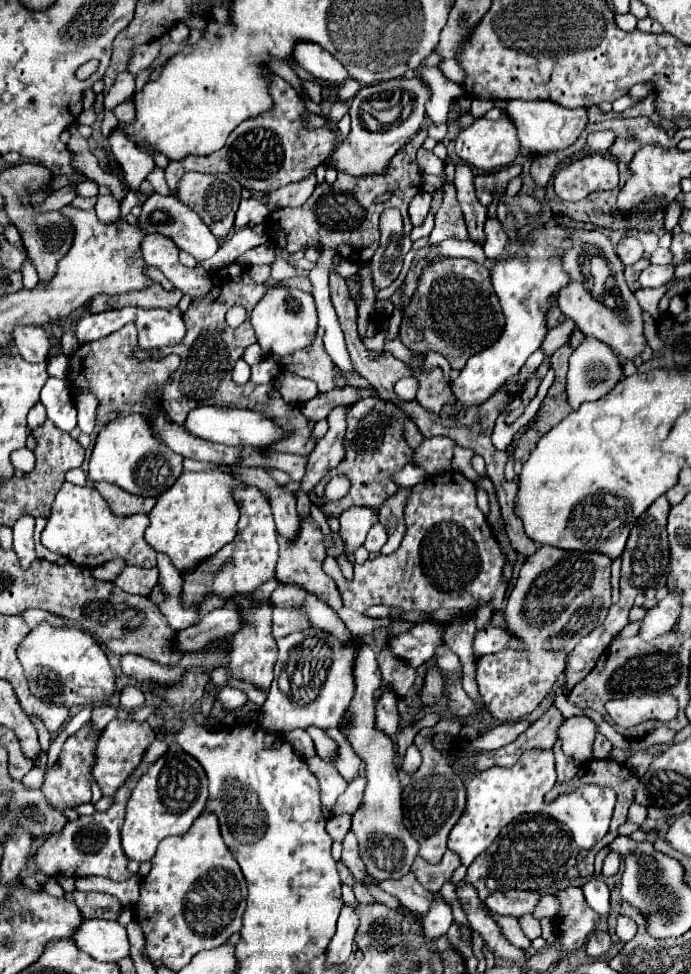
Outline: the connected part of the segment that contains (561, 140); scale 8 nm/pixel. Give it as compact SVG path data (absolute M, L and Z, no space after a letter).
M509 101L507 103L507 115L515 121L517 125L517 135L521 141L521 147L527 147L533 153L547 155L551 151L561 151L571 147L579 133L587 127L587 109L577 107L577 109L567 109L561 107L559 103L551 101Z

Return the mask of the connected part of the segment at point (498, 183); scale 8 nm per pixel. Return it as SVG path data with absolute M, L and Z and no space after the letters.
M511 165L511 167L505 167L501 171L493 171L493 173L483 173L479 177L475 177L475 189L477 189L477 197L479 201L489 207L493 197L503 193L507 183L515 177L521 175L521 165Z

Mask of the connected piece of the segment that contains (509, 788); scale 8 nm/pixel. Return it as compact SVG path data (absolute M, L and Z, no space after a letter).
M529 749L525 751L513 767L491 767L487 771L475 773L467 787L467 807L463 817L449 833L447 847L453 849L463 865L471 865L471 861L483 853L507 827L515 817L523 813L545 813L545 793L553 789L557 779L555 773L555 755L553 749Z

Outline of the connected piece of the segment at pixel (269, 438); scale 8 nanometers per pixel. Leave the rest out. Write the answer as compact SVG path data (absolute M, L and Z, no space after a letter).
M195 407L191 415L185 419L185 427L191 435L213 441L213 443L223 443L223 445L253 445L253 447L265 447L277 439L281 439L281 427L275 425L269 417L255 413L255 411L245 411L245 409L231 409L231 407Z

